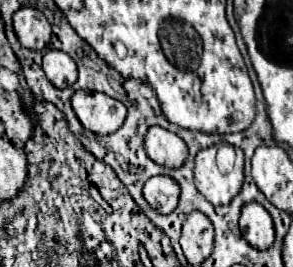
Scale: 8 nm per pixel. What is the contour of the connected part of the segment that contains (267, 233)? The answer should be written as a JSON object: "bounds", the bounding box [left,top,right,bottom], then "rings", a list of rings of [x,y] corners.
{"bounds":[241,203,275,249],"rings":[[[249,203],[241,211],[241,233],[245,241],[255,249],[269,249],[275,239],[275,227],[271,215],[259,205]]]}

